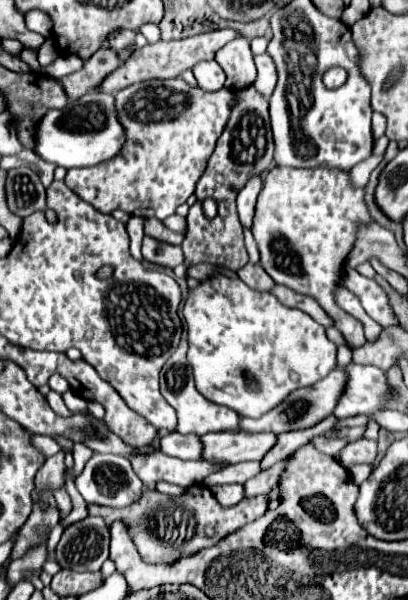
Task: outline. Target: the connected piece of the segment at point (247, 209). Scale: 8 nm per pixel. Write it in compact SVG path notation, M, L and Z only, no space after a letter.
M250 179L250 183L246 183L246 187L238 193L238 217L242 227L252 229L252 217L254 217L254 205L256 205L256 197L262 189L262 181L258 179Z

